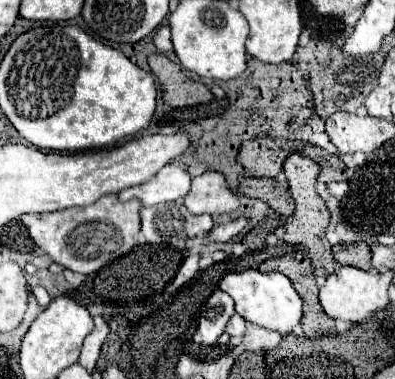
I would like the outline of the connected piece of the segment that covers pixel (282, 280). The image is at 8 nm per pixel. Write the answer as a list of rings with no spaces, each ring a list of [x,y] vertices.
[[[247,269],[241,273],[229,273],[219,281],[221,291],[229,293],[235,301],[235,311],[245,317],[245,321],[257,323],[265,329],[279,333],[291,333],[301,319],[301,297],[293,289],[291,281],[283,273],[261,273],[257,269]]]

